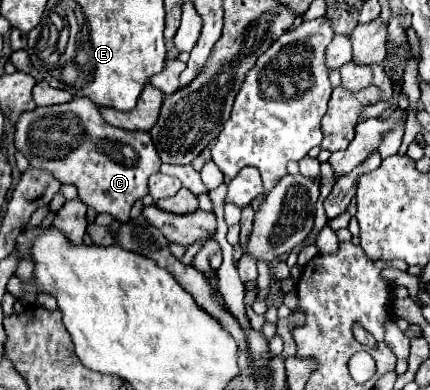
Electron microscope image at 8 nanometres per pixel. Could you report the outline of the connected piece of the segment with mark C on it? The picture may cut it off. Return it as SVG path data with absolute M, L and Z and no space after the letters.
M72 99L62 105L36 107L34 111L22 113L16 123L16 149L28 159L32 167L50 171L62 185L76 185L78 197L86 207L94 209L96 213L108 213L116 221L124 223L130 219L134 201L148 195L148 177L162 165L148 133L126 131L108 125L90 99Z

